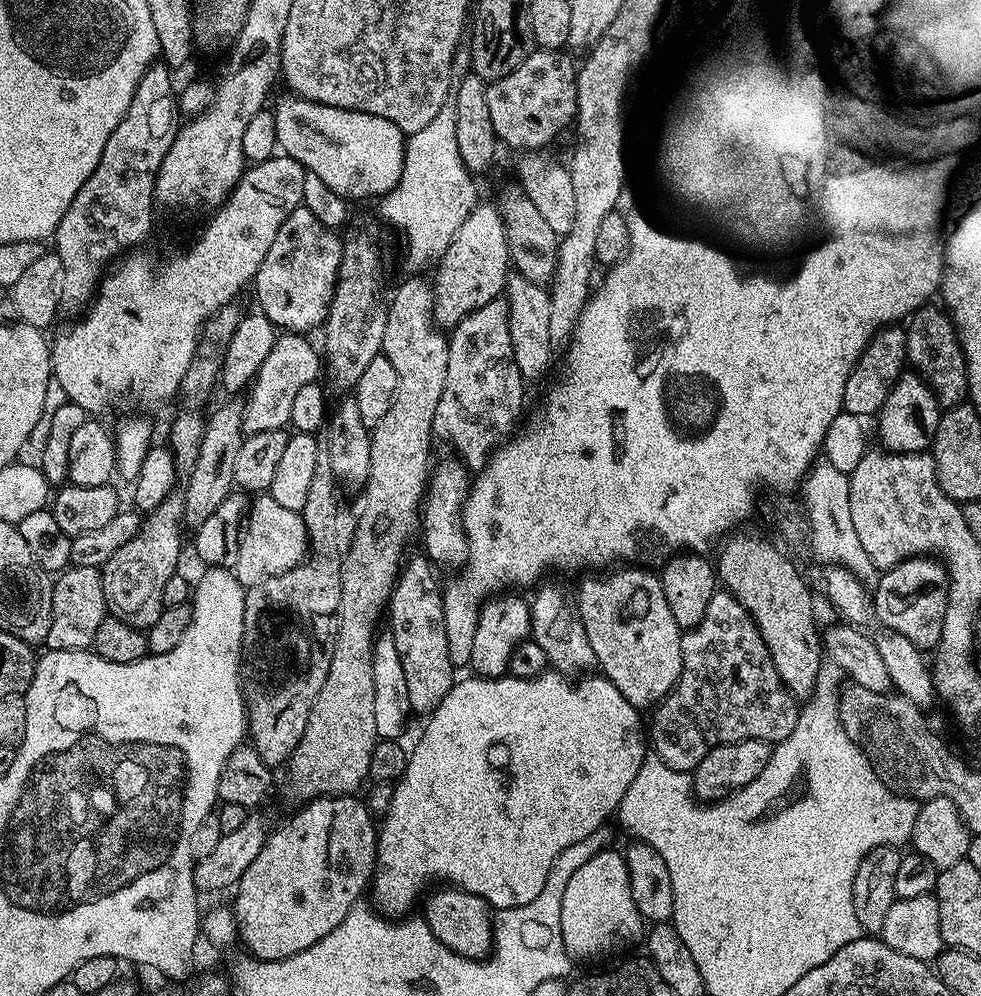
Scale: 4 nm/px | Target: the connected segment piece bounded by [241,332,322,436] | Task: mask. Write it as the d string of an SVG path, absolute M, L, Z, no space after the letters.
M284 332L277 335L274 350L266 354L266 362L258 370L255 380L247 389L248 400L243 401L241 410L242 432L244 436L262 434L264 430L287 429L290 410L294 407L294 398L302 390L302 386L317 383L322 372L322 356L314 345L308 341L307 335L299 332Z

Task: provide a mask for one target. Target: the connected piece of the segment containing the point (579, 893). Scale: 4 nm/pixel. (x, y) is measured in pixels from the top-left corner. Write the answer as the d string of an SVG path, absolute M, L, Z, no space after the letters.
M619 851L596 852L573 872L571 869L567 873L560 925L564 949L573 961L612 956L639 940L641 943L646 921L638 914L638 906L634 906L634 894L630 894L630 874Z

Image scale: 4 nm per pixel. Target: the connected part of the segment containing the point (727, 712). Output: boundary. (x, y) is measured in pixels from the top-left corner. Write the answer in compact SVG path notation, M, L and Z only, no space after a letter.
M717 590L710 598L710 606L706 606L706 614L702 616L702 622L696 628L687 629L681 635L682 642L682 674L678 678L678 682L672 687L672 692L664 700L661 700L658 707L651 713L652 728L650 724L650 748L655 755L666 766L670 766L679 772L695 773L696 767L702 762L702 758L706 758L706 754L710 754L710 750L714 750L723 744L737 744L743 740L761 740L766 744L773 746L782 743L786 738L790 738L790 734L794 734L794 726L800 717L798 711L798 701L796 697L790 695L786 690L786 686L782 682L782 678L778 678L778 670L774 670L774 662L770 658L770 654L766 650L766 646L760 637L756 623L752 621L747 610L736 601L729 592Z

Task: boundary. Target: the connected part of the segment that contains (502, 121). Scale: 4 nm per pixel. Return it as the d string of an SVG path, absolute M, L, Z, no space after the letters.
M532 50L528 57L521 59L516 67L511 72L507 72L500 80L493 80L485 87L484 97L486 98L486 110L490 116L490 126L492 127L493 137L501 145L509 144L512 148L540 148L543 144L548 143L566 124L571 125L576 115L576 89L574 87L573 77L568 76L568 72L562 65L556 61L557 53L552 50Z

